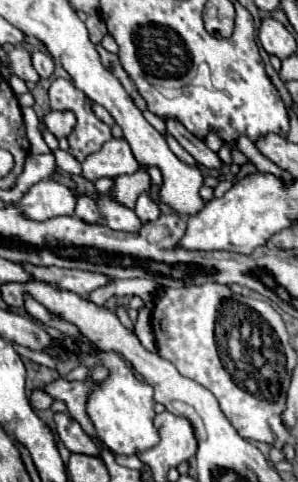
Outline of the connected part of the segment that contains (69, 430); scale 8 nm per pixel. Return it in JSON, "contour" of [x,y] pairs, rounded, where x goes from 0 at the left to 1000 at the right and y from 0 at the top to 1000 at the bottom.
{"contour":[[[191,857],[185,861],[185,882],[198,911],[238,940],[279,940],[305,948],[339,948],[339,936],[312,919],[312,911],[272,890],[272,882],[232,861],[232,857]]]}

